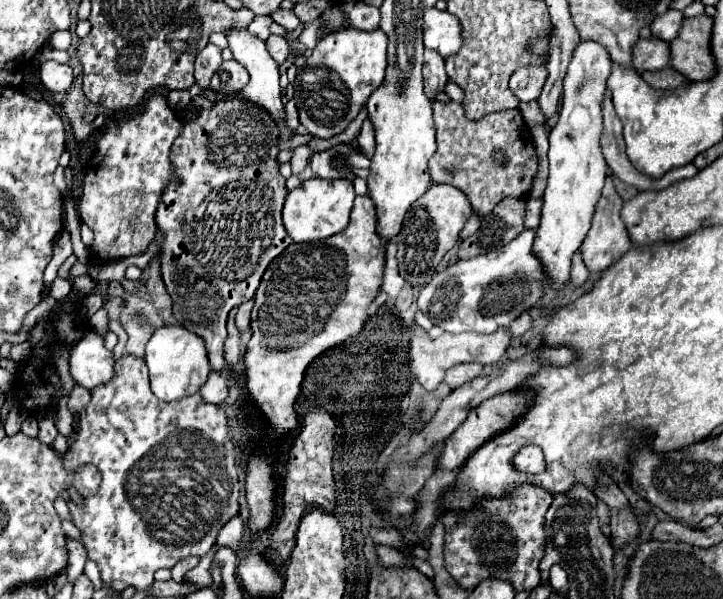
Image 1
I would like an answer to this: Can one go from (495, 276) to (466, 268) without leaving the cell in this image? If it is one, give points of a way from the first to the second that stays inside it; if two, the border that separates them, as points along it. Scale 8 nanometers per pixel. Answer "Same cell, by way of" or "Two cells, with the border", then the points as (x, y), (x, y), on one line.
Same cell, by way of (481, 267)

